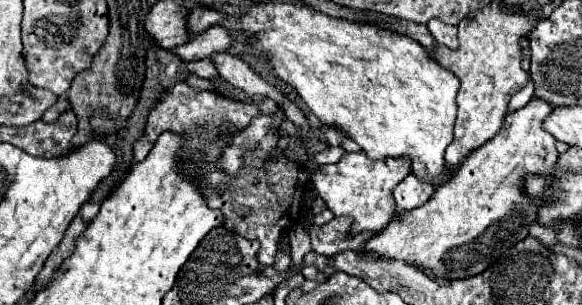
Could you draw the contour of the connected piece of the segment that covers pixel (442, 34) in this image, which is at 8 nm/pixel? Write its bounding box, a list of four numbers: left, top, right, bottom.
[427,19,459,49]

